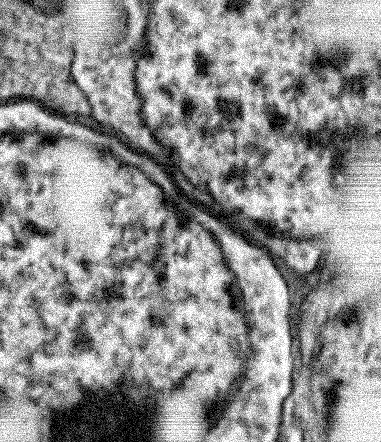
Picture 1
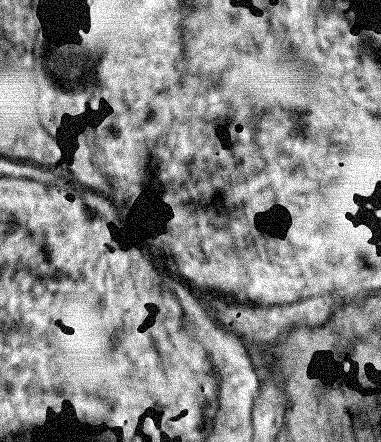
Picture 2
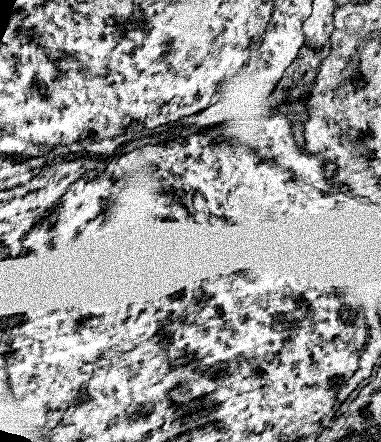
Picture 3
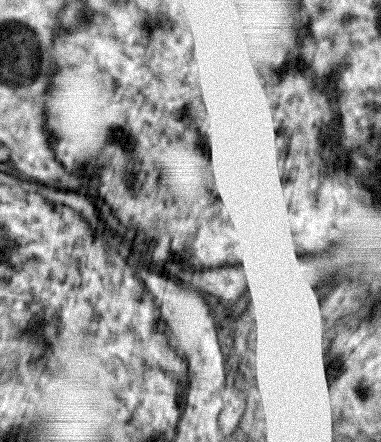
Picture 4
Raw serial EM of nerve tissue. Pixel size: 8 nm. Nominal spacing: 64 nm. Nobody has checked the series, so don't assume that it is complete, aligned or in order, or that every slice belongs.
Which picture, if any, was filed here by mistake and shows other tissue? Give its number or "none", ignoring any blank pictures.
none

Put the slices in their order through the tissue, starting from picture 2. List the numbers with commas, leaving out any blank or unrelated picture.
2, 3, 4, 1

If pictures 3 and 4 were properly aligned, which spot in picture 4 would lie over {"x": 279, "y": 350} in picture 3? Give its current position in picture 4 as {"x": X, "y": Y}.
{"x": 338, "y": 105}

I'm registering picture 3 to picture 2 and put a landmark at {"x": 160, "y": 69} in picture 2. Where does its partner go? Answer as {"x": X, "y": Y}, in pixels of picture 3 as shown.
{"x": 73, "y": 361}

